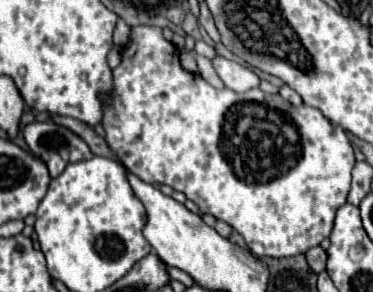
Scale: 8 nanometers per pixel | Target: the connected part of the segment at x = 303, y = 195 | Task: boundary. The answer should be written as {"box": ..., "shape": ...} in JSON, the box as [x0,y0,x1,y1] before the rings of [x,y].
{"box":[103,25,355,257],"shape":[[[139,25],[139,27],[131,29],[131,41],[127,43],[127,47],[121,53],[121,65],[117,69],[113,69],[113,79],[115,79],[113,105],[105,107],[105,115],[103,115],[103,127],[107,133],[105,139],[107,139],[109,147],[119,155],[119,161],[123,163],[123,167],[129,173],[137,175],[145,183],[169,185],[175,191],[185,193],[185,197],[191,199],[201,209],[201,213],[209,213],[209,215],[229,223],[239,235],[243,235],[243,239],[247,241],[247,247],[251,249],[251,253],[255,257],[293,257],[293,255],[305,253],[309,247],[319,245],[325,237],[329,237],[329,233],[333,229],[335,211],[339,209],[339,205],[343,205],[347,201],[347,193],[349,193],[349,185],[351,185],[351,169],[355,165],[355,153],[353,153],[353,147],[351,147],[345,131],[337,125],[333,127],[317,109],[307,107],[307,105],[295,107],[289,101],[285,101],[281,95],[269,95],[261,89],[237,93],[227,87],[223,87],[223,89],[211,87],[201,75],[187,73],[179,65],[179,51],[175,49],[173,43],[163,39],[159,27]]]}

